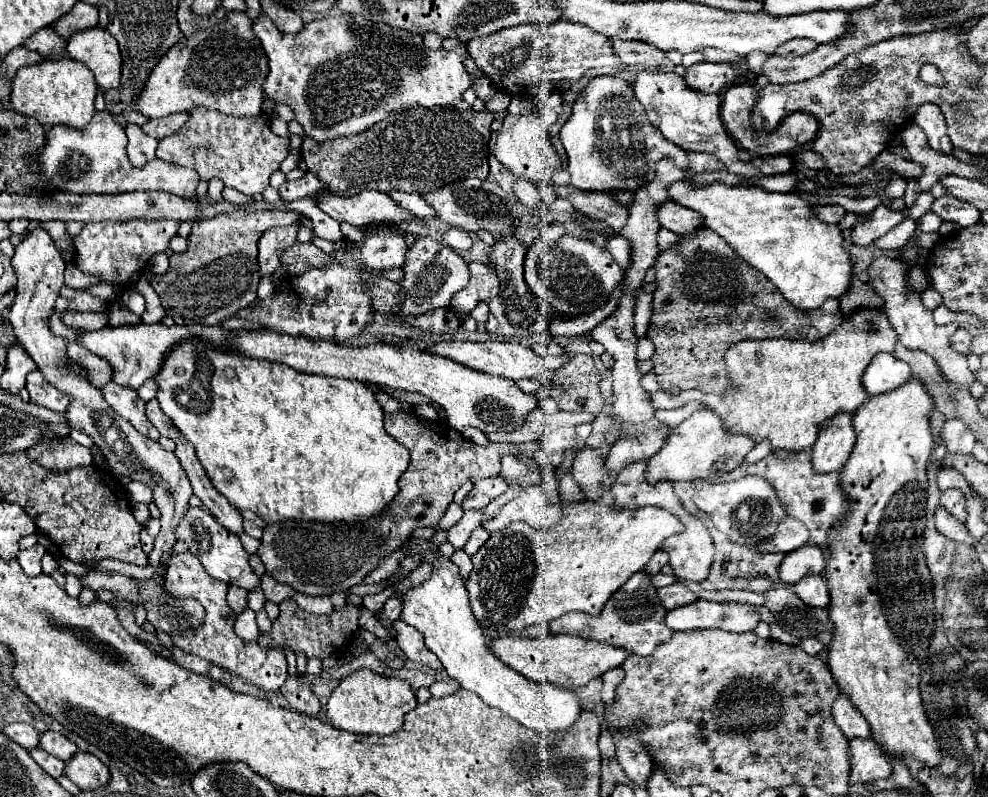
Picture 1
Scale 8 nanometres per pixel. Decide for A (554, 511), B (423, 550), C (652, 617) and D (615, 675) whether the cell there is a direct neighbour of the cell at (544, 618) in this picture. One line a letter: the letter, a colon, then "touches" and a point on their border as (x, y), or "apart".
A: touches (532, 526)
B: touches (471, 608)
C: touches (603, 607)
D: apart

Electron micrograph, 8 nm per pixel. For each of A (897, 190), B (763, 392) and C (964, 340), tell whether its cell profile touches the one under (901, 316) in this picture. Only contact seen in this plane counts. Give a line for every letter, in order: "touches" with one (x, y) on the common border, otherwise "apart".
A: apart
B: touches (891, 324)
C: touches (951, 345)

